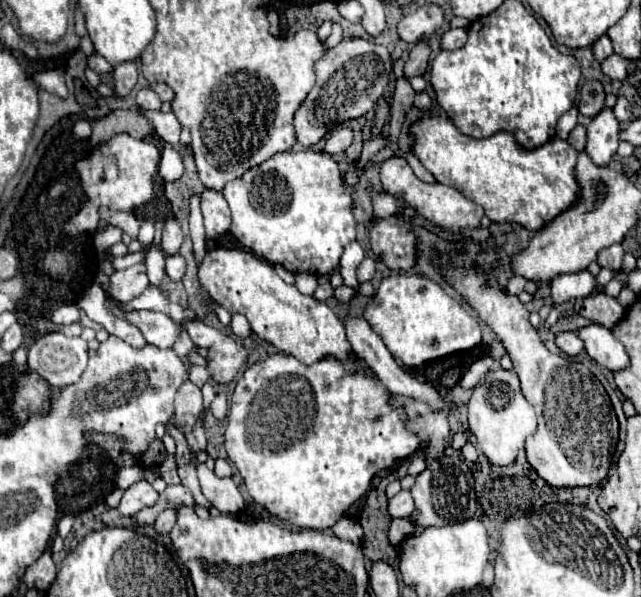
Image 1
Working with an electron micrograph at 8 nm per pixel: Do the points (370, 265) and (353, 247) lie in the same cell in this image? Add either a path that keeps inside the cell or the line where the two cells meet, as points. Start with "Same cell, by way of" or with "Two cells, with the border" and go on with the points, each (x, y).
Two cells, with the border (360, 284), (357, 281), (356, 270), (358, 269), (358, 266), (361, 264), (361, 261), (363, 261), (363, 259), (368, 254)

